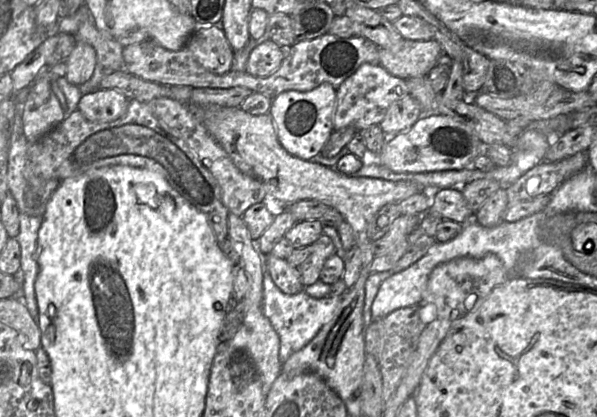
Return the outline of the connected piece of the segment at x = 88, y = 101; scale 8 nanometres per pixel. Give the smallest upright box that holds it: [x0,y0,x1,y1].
[78,89,129,122]

